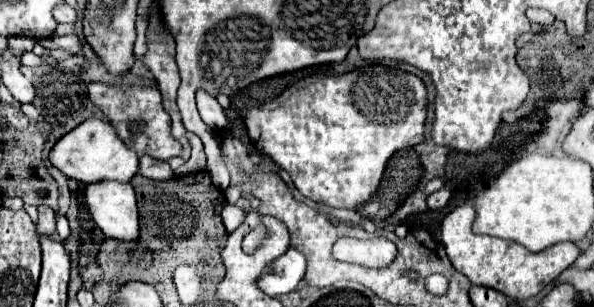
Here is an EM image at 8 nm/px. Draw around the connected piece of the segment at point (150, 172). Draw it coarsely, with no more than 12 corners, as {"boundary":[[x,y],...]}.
{"boundary":[[139,157],[139,173],[147,179],[171,179],[167,161]]}

